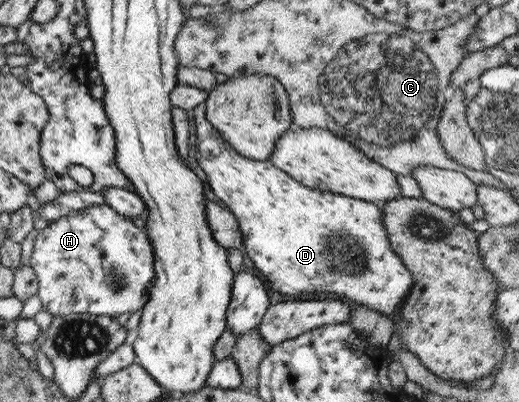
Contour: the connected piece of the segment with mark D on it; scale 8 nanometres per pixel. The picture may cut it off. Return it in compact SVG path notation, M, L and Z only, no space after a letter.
M204 101L192 108L192 118L198 167L206 174L212 194L228 208L238 222L239 235L252 266L276 292L332 292L378 311L385 317L398 311L413 281L386 238L380 204L306 187L295 182L268 159L254 161L237 154L206 120Z

